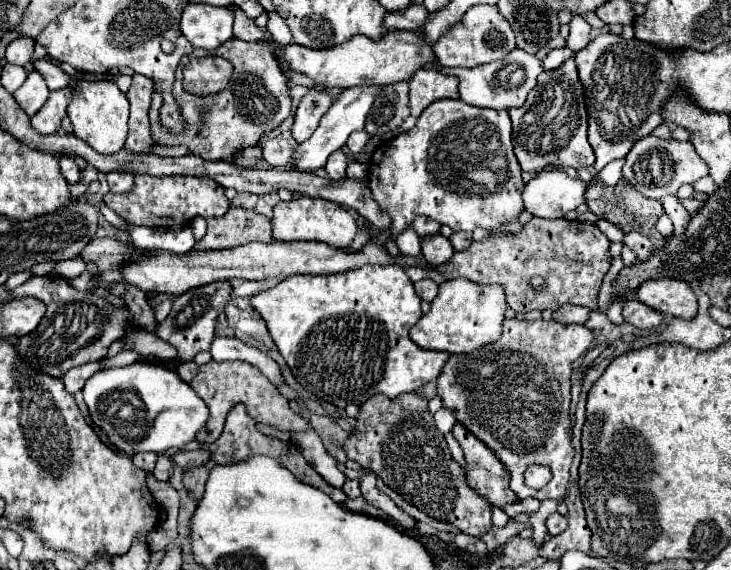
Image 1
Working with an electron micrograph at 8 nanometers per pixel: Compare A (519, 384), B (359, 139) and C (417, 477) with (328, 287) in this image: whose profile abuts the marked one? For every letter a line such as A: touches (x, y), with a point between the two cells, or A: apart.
A: touches (443, 366)
B: apart
C: touches (387, 396)

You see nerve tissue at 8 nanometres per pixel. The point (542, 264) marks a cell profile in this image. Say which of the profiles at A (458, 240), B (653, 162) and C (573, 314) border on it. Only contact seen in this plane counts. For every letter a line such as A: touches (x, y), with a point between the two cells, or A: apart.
A: touches (464, 249)
B: apart
C: touches (563, 304)

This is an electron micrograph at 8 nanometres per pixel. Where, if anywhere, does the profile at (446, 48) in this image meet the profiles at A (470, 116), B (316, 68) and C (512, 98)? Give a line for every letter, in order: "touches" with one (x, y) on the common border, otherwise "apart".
A: apart
B: touches (434, 54)
C: touches (476, 65)

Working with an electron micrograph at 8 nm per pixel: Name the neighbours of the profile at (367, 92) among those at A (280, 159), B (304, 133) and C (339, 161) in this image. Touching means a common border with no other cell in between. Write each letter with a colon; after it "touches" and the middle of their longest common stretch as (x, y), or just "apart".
A: touches (291, 154)
B: touches (317, 124)
C: touches (329, 155)

